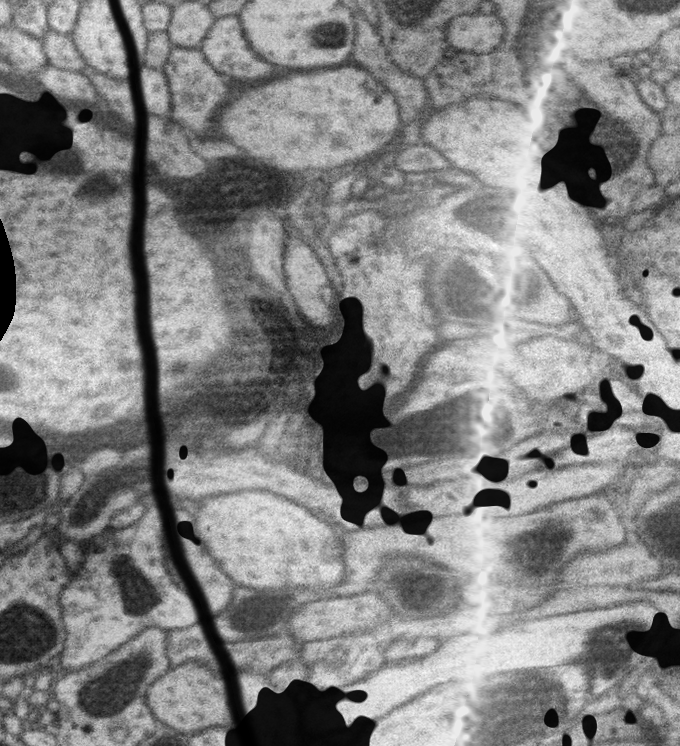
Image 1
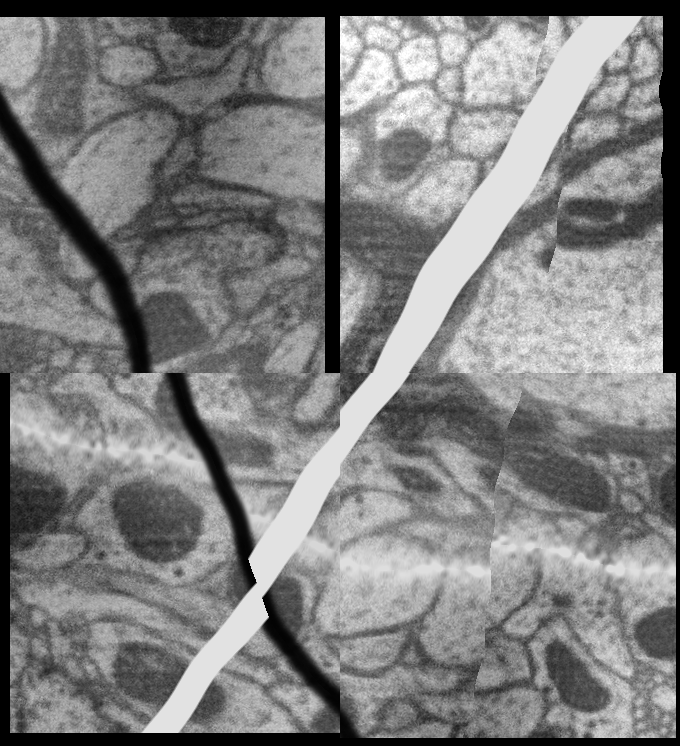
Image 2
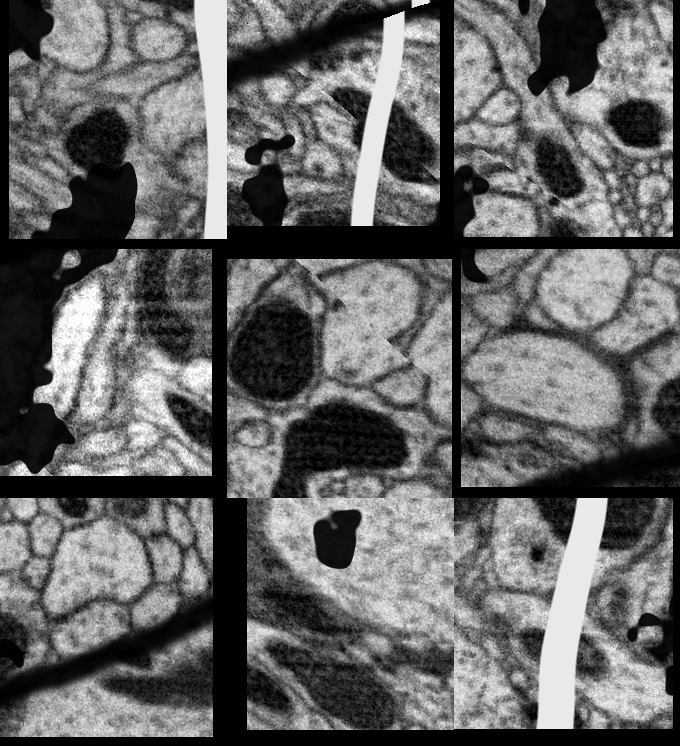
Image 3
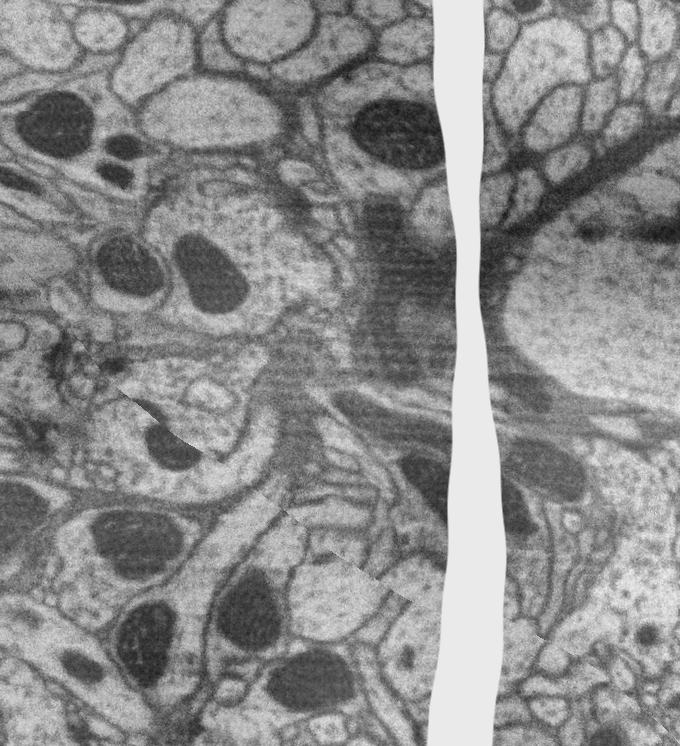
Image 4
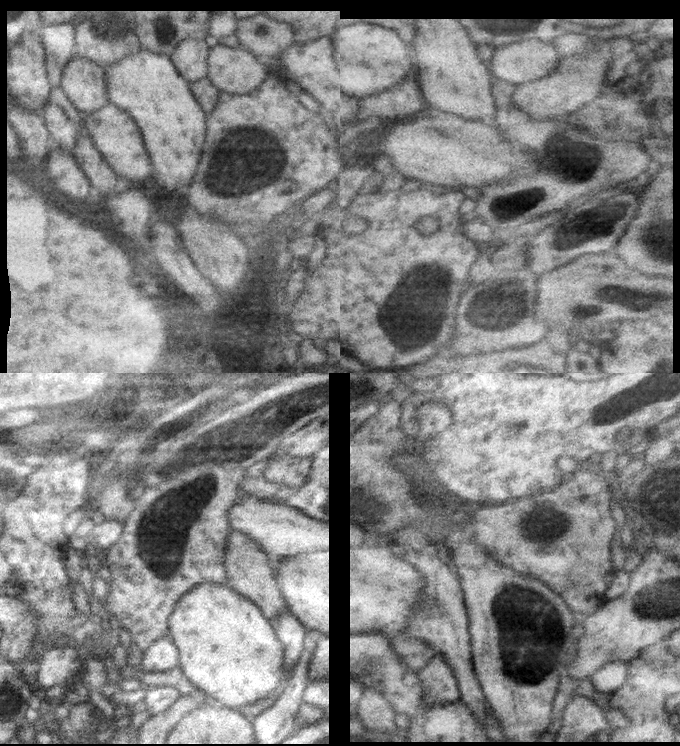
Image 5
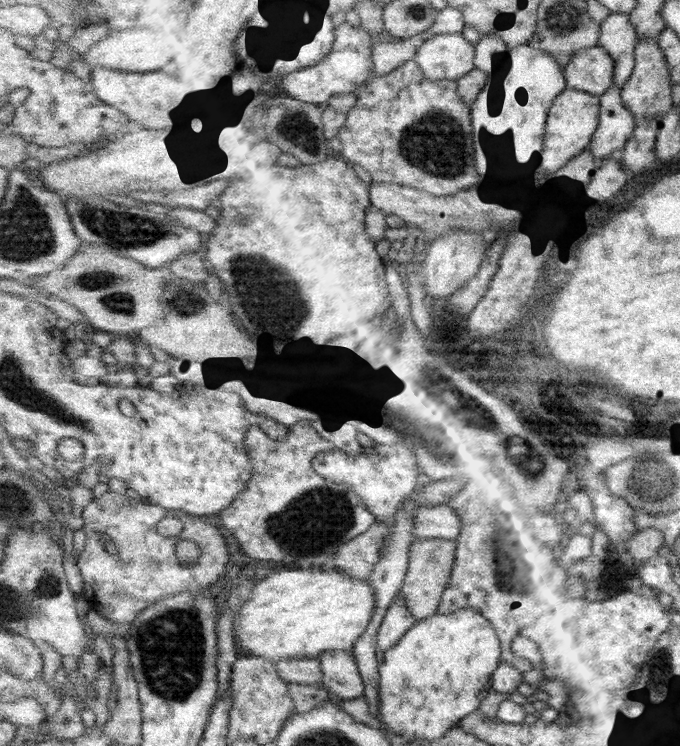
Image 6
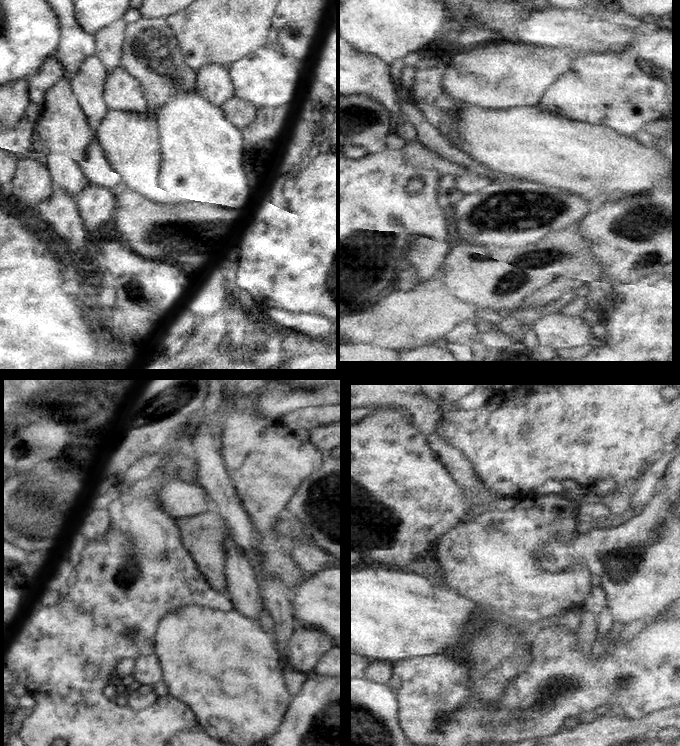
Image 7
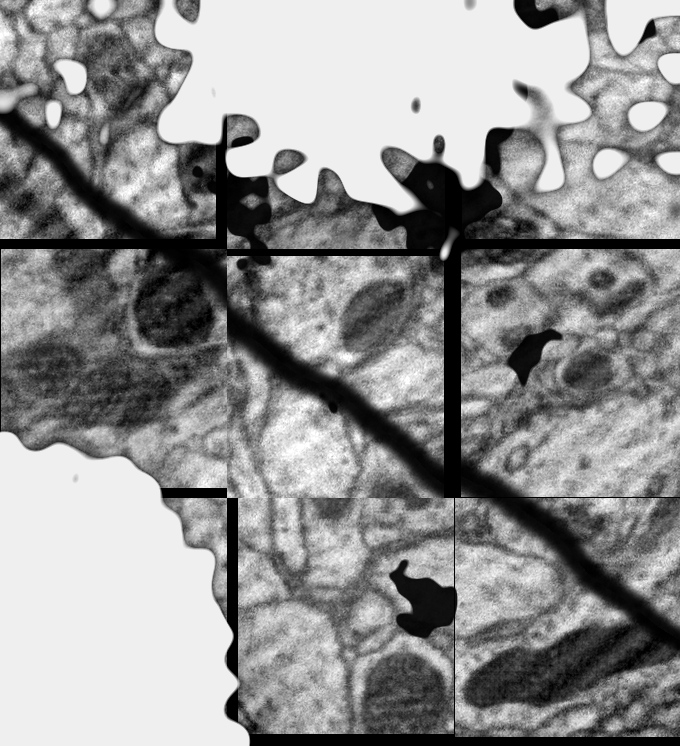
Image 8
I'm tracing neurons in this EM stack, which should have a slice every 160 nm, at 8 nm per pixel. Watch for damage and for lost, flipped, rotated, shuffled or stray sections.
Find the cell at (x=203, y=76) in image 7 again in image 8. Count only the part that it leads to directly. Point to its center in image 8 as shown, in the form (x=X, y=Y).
(x=153, y=103)

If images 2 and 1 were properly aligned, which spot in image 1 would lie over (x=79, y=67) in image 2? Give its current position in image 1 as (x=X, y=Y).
(x=535, y=36)

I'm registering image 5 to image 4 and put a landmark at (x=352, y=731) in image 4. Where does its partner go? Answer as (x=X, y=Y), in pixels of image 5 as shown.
(x=302, y=719)

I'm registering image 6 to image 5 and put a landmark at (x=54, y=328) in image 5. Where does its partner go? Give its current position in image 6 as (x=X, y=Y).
(x=626, y=310)

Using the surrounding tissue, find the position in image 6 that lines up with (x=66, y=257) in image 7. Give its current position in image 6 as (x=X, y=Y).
(x=599, y=251)

